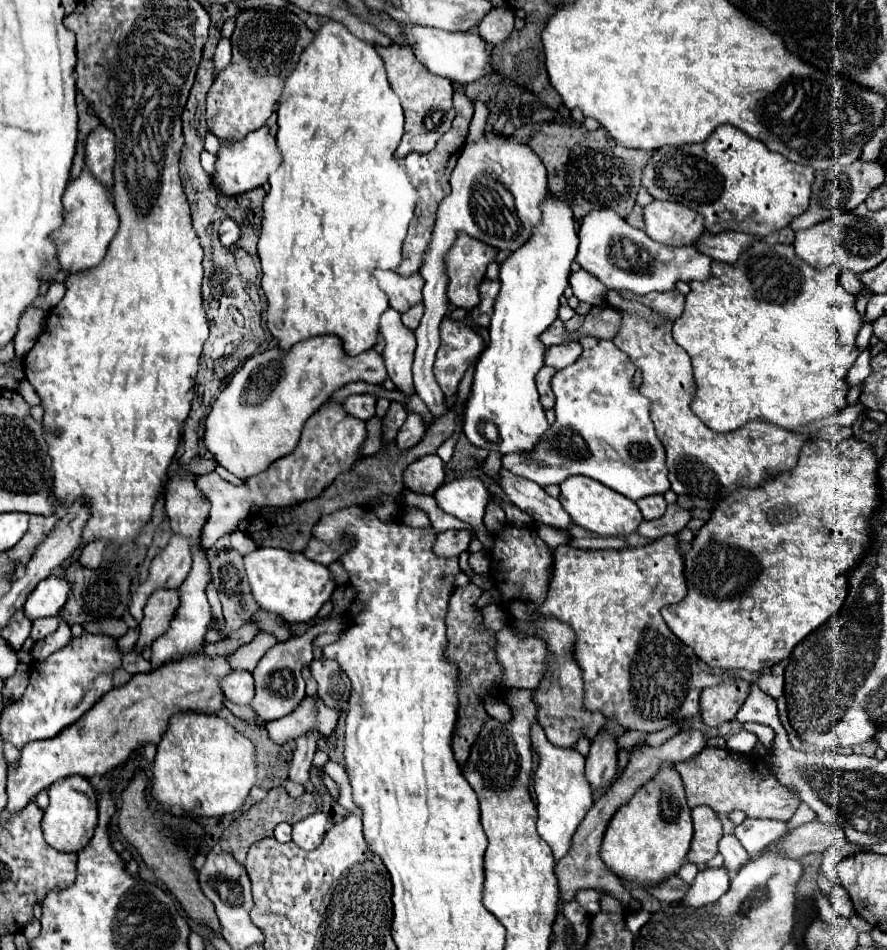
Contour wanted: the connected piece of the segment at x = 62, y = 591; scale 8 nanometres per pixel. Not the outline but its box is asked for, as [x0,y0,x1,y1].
[24,574,72,620]

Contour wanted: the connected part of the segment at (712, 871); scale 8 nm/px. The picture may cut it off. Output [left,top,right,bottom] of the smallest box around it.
[682,868,730,906]

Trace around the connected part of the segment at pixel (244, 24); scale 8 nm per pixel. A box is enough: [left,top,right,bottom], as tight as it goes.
[206,8,312,140]

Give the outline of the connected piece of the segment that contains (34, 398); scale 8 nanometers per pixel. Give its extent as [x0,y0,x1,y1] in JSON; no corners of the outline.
[16,380,40,406]

